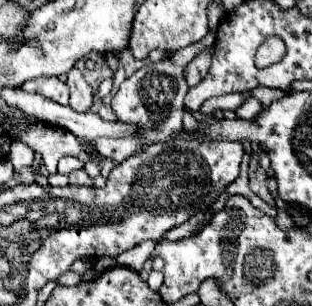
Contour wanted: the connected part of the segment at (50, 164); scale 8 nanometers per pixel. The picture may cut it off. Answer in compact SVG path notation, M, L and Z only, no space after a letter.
M34 123L34 125L30 125L30 129L26 129L26 133L22 133L22 137L18 137L18 141L28 145L30 149L34 149L34 153L38 153L42 157L42 161L50 173L54 173L58 159L64 155L76 155L82 161L88 159L80 141L70 131L56 127L56 125Z

